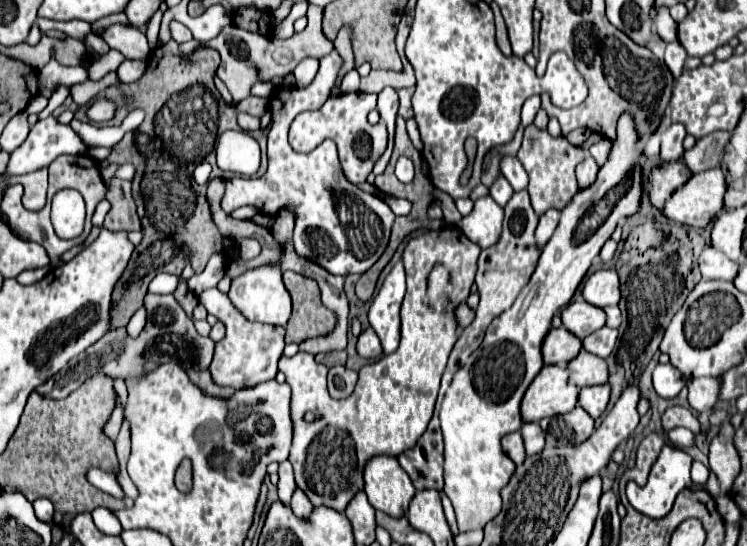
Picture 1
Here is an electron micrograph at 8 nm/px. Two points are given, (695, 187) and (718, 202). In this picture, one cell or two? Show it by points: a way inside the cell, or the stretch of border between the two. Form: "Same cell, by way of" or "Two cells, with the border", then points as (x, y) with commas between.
Same cell, by way of (707, 196)

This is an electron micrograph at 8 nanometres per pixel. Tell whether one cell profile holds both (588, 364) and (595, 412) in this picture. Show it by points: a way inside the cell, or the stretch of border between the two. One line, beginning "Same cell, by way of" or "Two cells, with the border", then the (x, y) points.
Two cells, with the border (580, 389), (588, 386), (602, 385), (608, 383)

